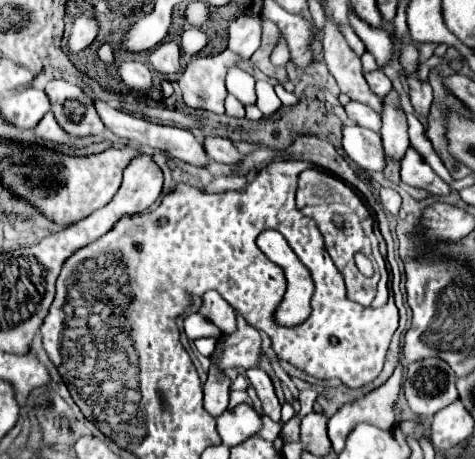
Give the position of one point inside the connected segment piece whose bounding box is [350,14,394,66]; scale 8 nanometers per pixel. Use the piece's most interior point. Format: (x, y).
(377, 42)

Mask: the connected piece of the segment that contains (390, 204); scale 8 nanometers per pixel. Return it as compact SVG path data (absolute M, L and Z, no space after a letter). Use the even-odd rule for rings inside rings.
M380 188L380 200L382 200L382 204L384 204L384 208L388 212L392 212L394 216L398 214L402 200L400 200L400 194L396 190L392 190L392 188Z

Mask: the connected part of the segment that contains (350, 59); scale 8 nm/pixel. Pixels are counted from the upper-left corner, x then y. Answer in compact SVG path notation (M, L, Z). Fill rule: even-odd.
M328 20L324 28L324 60L330 74L336 78L342 94L348 94L352 100L368 104L376 112L382 112L382 98L378 98L366 84L360 58L346 44L340 30Z

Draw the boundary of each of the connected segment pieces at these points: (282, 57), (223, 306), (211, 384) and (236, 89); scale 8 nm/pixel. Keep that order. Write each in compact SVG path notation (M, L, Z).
M280 34L280 38L278 38L278 44L274 46L274 50L272 50L272 56L270 56L270 60L272 60L272 64L274 66L286 66L288 64L288 60L290 60L290 54L288 54L288 44L286 44L286 40L284 40L284 36Z
M208 290L204 294L204 302L202 302L198 312L206 320L216 324L222 330L222 334L236 332L236 314L234 314L232 306L216 290Z
M216 364L208 370L208 380L204 384L204 408L208 414L218 418L228 408L228 392L230 392L230 378L218 370Z
M232 68L226 76L226 88L230 94L234 94L242 104L254 104L256 92L254 92L254 78L244 72L242 68Z

